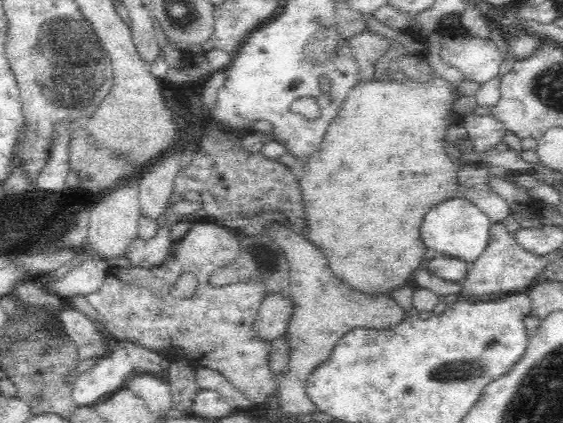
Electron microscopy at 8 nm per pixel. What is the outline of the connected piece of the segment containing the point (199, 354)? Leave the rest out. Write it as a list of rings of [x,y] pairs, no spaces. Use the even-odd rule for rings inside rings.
[[[211,221],[195,225],[177,249],[177,257],[167,259],[161,267],[145,269],[133,267],[127,273],[113,271],[107,275],[103,287],[97,293],[87,295],[93,309],[103,319],[107,333],[115,339],[135,339],[147,347],[167,349],[175,357],[175,349],[181,345],[193,367],[211,367],[225,375],[225,379],[237,387],[237,393],[249,399],[253,405],[271,401],[275,395],[277,379],[267,369],[269,343],[253,337],[251,323],[265,299],[261,285],[235,283],[225,287],[213,287],[209,279],[217,267],[225,267],[235,259],[237,239],[231,229],[219,227]],[[181,273],[195,277],[195,293],[187,297],[173,295],[173,289]]]

